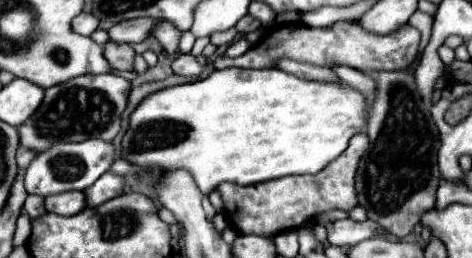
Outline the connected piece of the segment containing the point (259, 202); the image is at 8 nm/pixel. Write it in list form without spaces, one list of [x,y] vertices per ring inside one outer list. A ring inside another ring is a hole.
[[[359,132],[349,140],[347,150],[339,158],[335,158],[327,168],[323,168],[319,174],[283,176],[279,180],[259,182],[255,186],[237,186],[231,182],[219,184],[217,190],[225,204],[225,216],[229,224],[237,230],[237,234],[269,232],[263,236],[273,236],[283,230],[291,230],[291,228],[295,230],[301,224],[309,222],[313,216],[317,218],[321,212],[327,212],[333,208],[351,210],[353,206],[357,206],[355,174],[359,168],[359,158],[363,156],[365,150],[367,150],[367,134]],[[349,178],[351,178],[351,184],[349,184]]]

